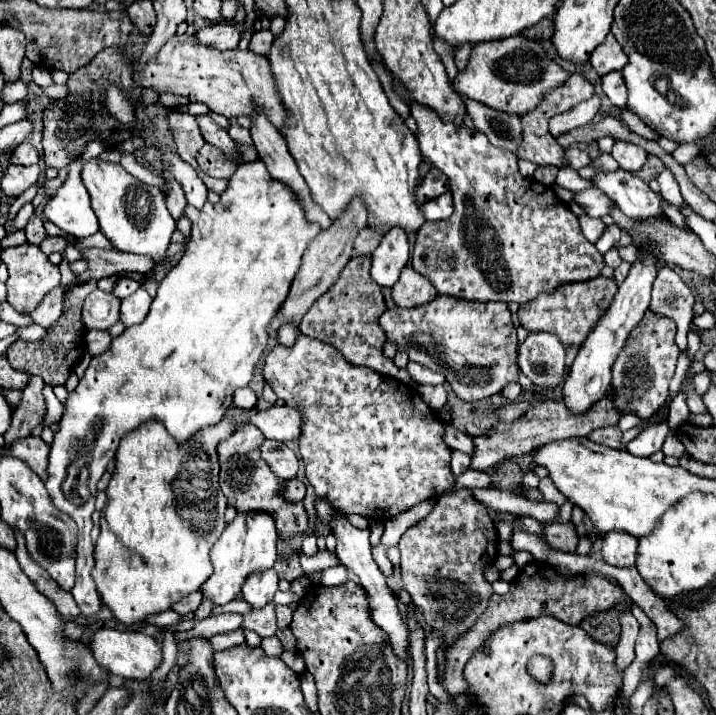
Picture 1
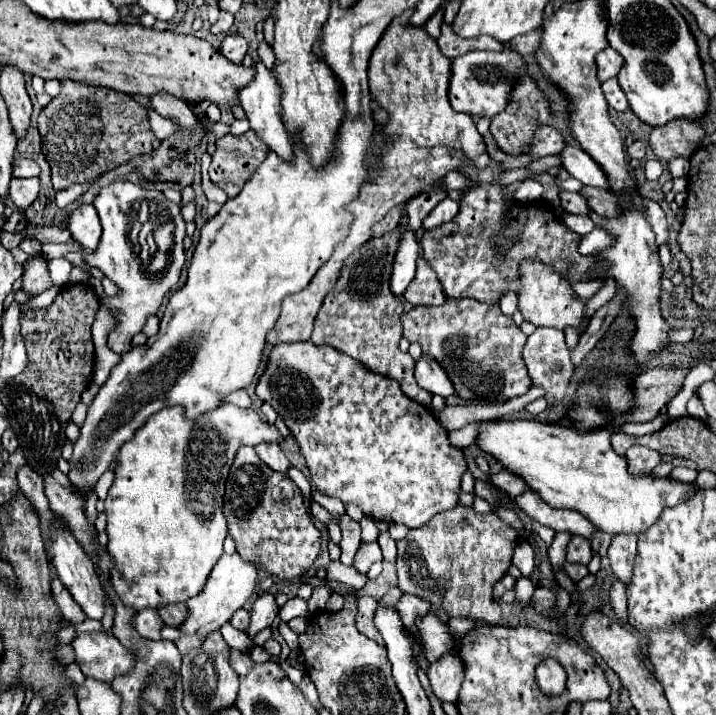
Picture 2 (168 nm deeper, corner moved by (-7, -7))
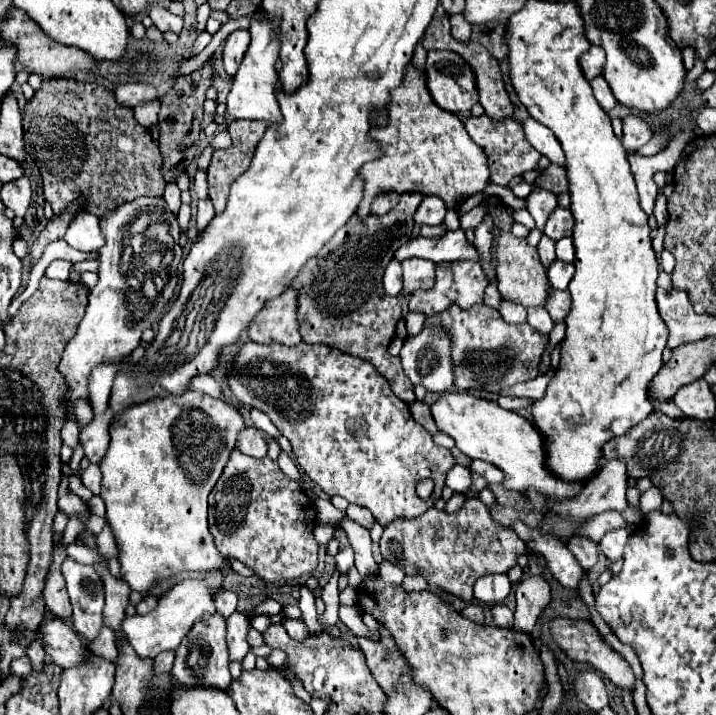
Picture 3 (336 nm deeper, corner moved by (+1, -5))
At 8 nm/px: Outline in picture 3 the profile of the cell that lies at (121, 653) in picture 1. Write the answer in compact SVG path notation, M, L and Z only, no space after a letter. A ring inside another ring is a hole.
M58 617L46 619L40 627L36 627L36 633L42 639L44 651L62 669L74 667L90 657L90 651L82 645L82 639Z

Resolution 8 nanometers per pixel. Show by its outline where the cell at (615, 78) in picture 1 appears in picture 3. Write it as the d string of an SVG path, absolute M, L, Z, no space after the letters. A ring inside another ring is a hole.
M604 77L592 79L590 85L592 85L592 89L594 89L594 97L596 97L596 101L600 103L600 107L602 107L604 111L610 111L610 109L616 105L616 99L614 99L608 83L604 81Z

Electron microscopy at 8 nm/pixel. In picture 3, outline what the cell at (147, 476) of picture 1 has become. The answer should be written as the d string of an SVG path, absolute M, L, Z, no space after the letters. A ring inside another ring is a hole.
M200 391L148 399L114 417L110 423L110 447L98 463L102 471L102 493L106 503L106 521L110 523L120 547L122 579L132 591L146 593L160 577L172 577L182 571L226 569L224 557L214 547L208 531L208 493L224 471L230 451L236 447L236 435L244 429L242 415L228 403L208 397Z

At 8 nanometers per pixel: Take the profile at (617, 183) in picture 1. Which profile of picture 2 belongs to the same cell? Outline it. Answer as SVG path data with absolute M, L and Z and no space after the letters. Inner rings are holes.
M566 145L560 155L562 155L564 169L572 177L580 179L584 185L590 185L590 187L610 189L608 175L604 173L604 169L600 169L600 165L592 157L588 157L588 153L584 153L584 149Z

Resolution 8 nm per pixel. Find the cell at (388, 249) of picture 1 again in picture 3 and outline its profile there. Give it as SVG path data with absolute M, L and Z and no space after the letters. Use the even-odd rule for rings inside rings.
M390 261L384 271L384 291L388 295L398 295L402 291L402 267L398 261Z

